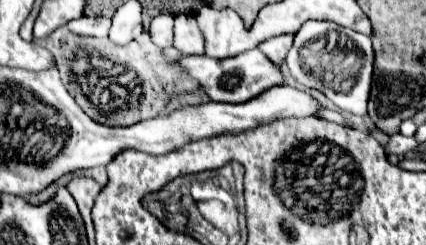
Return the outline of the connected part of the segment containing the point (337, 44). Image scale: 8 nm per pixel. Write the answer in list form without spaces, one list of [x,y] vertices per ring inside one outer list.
[[[308,21],[296,33],[292,49],[286,55],[286,67],[294,81],[306,89],[318,89],[338,109],[352,115],[366,115],[372,73],[374,73],[374,49],[368,35],[342,27],[334,21]]]

